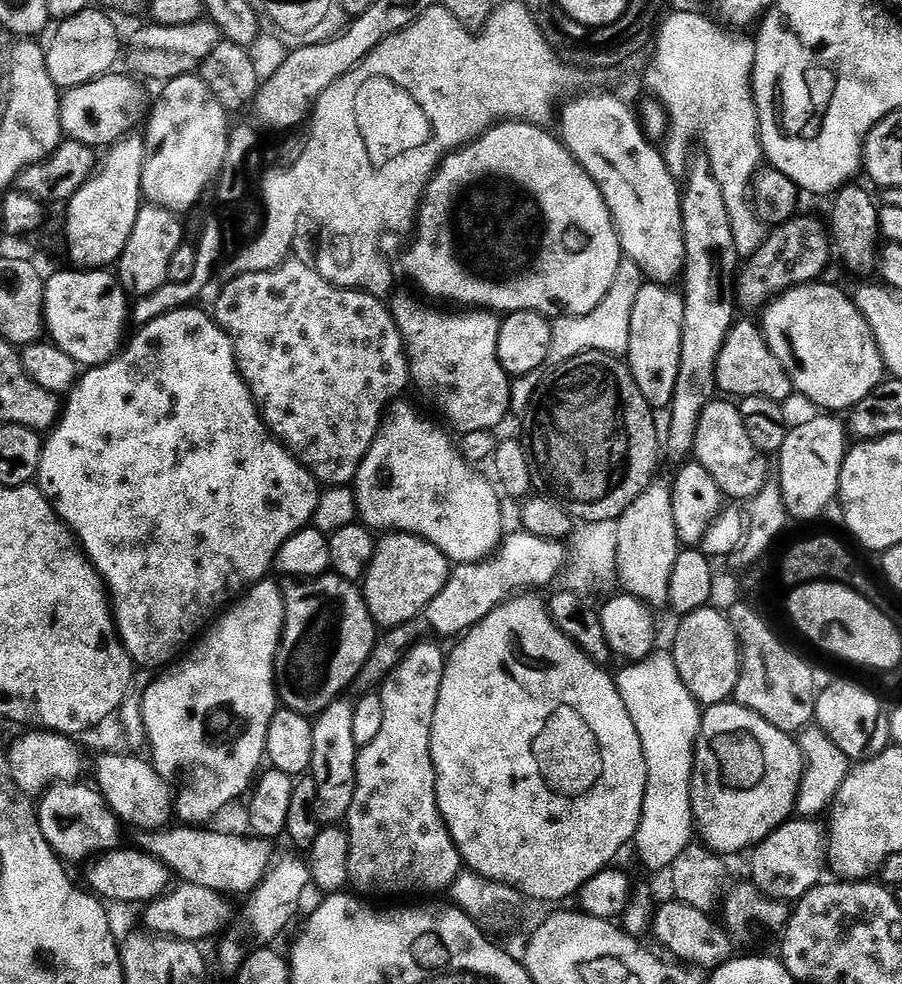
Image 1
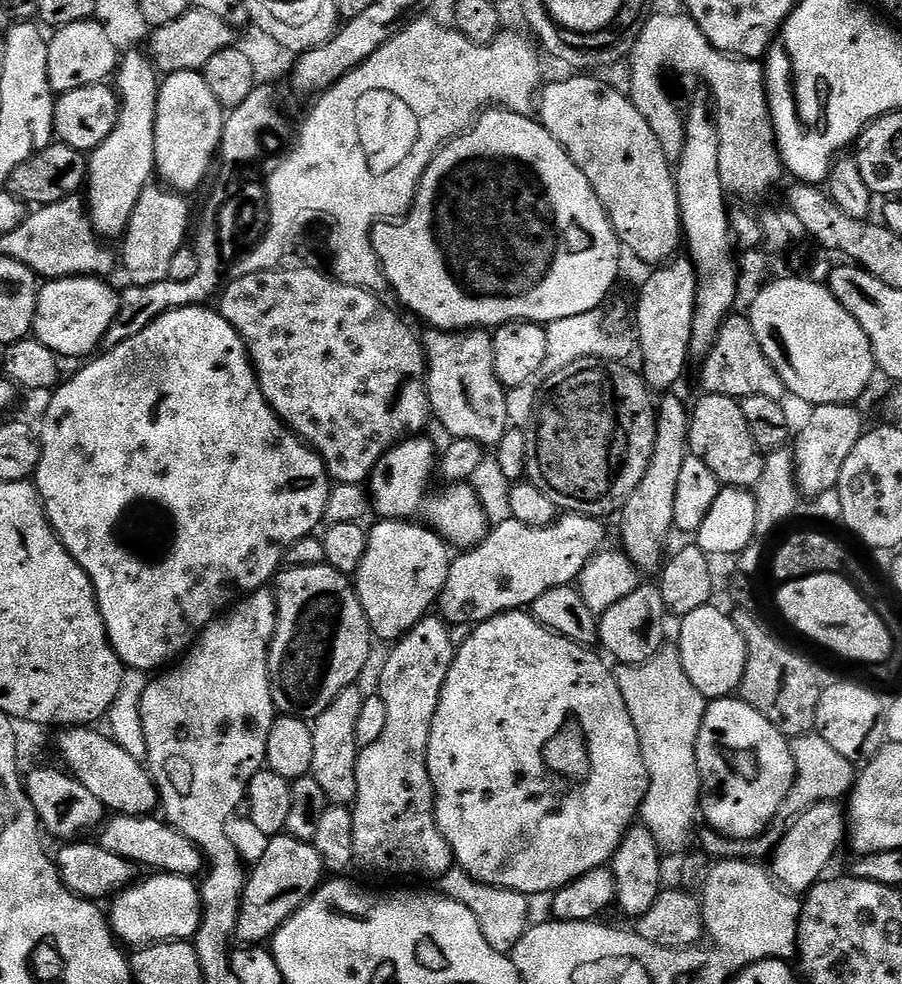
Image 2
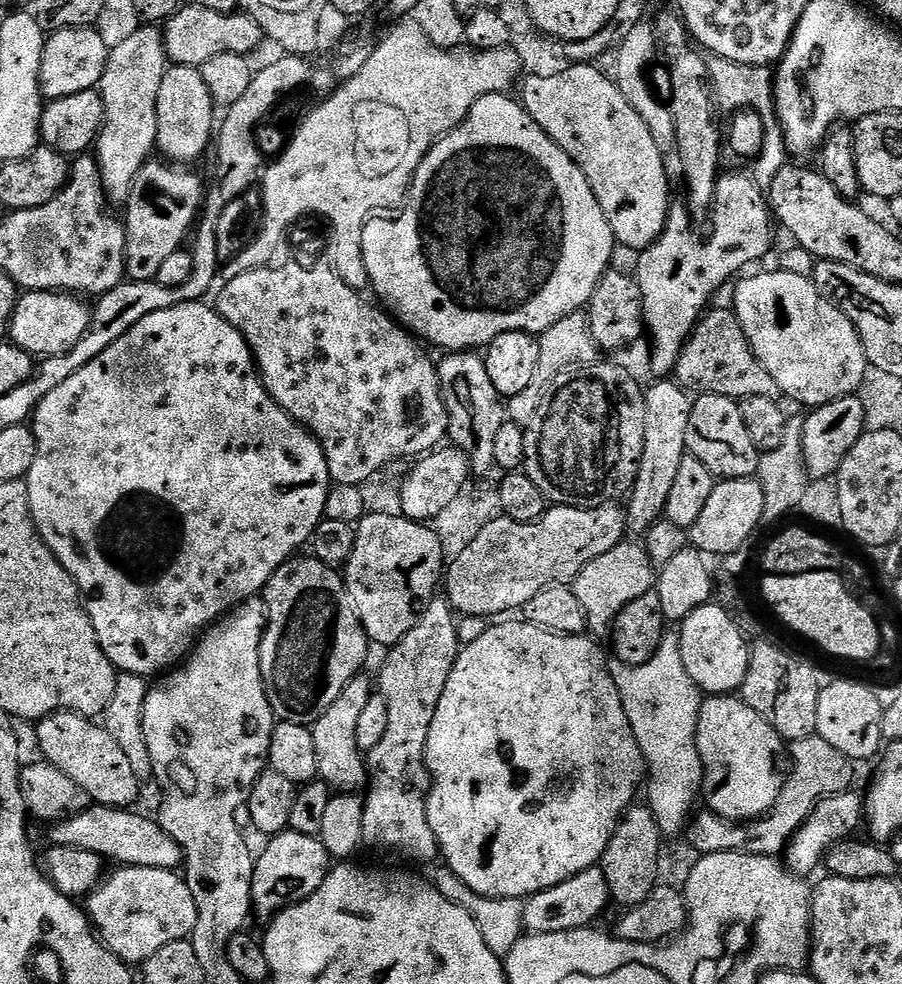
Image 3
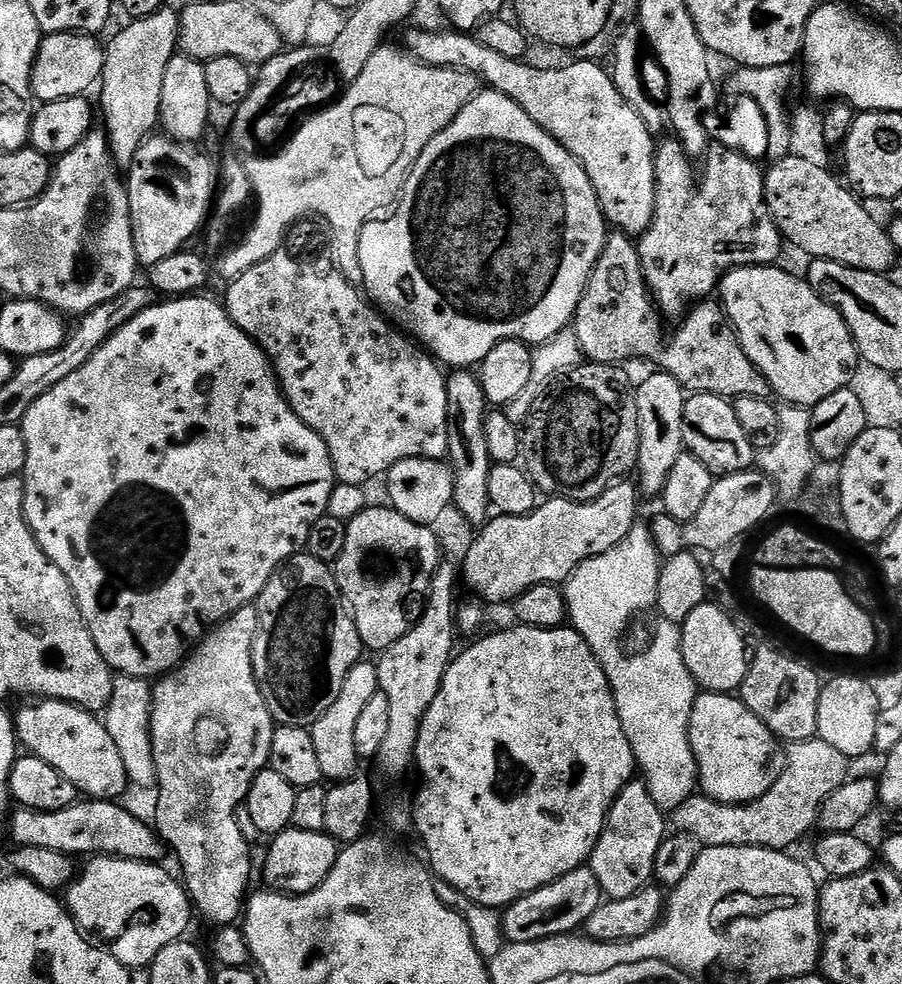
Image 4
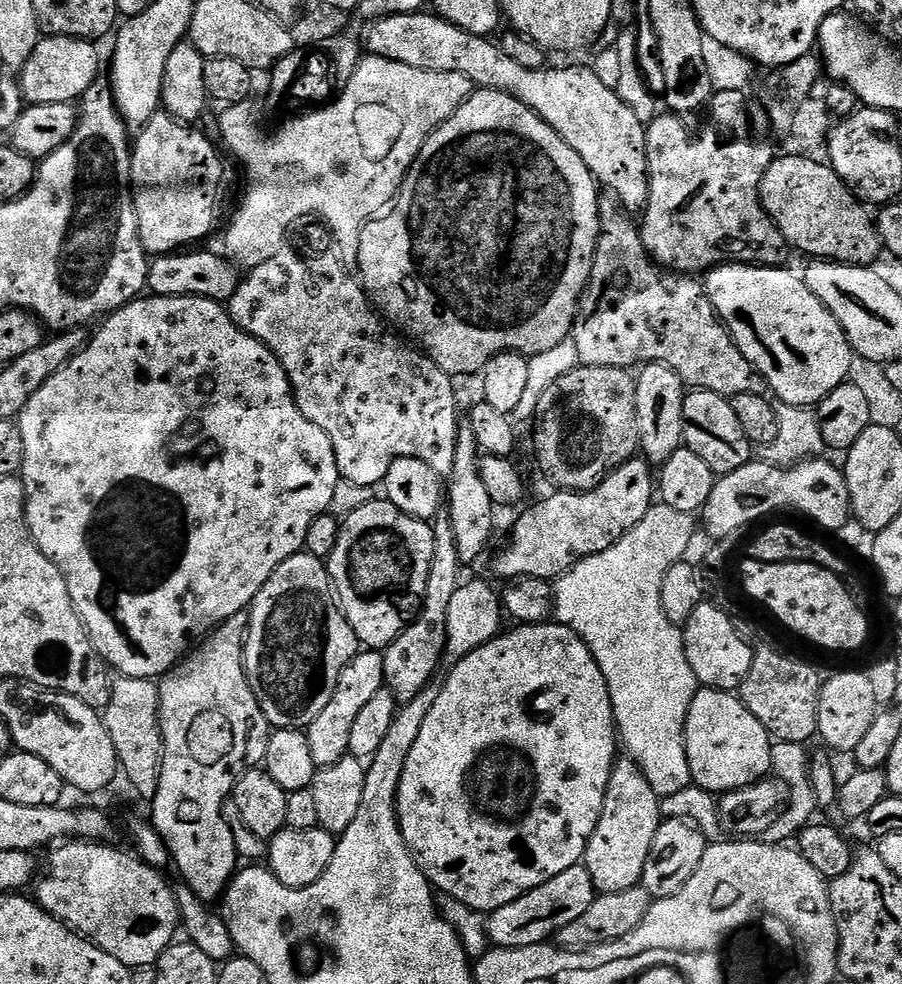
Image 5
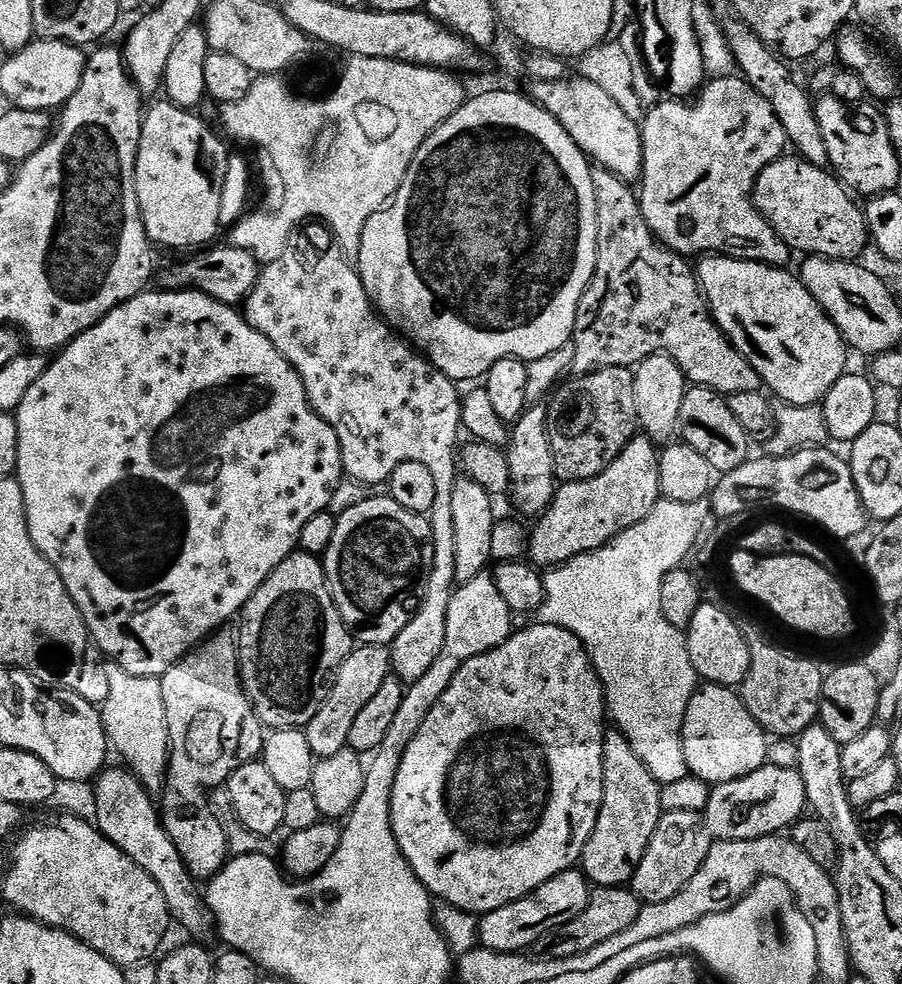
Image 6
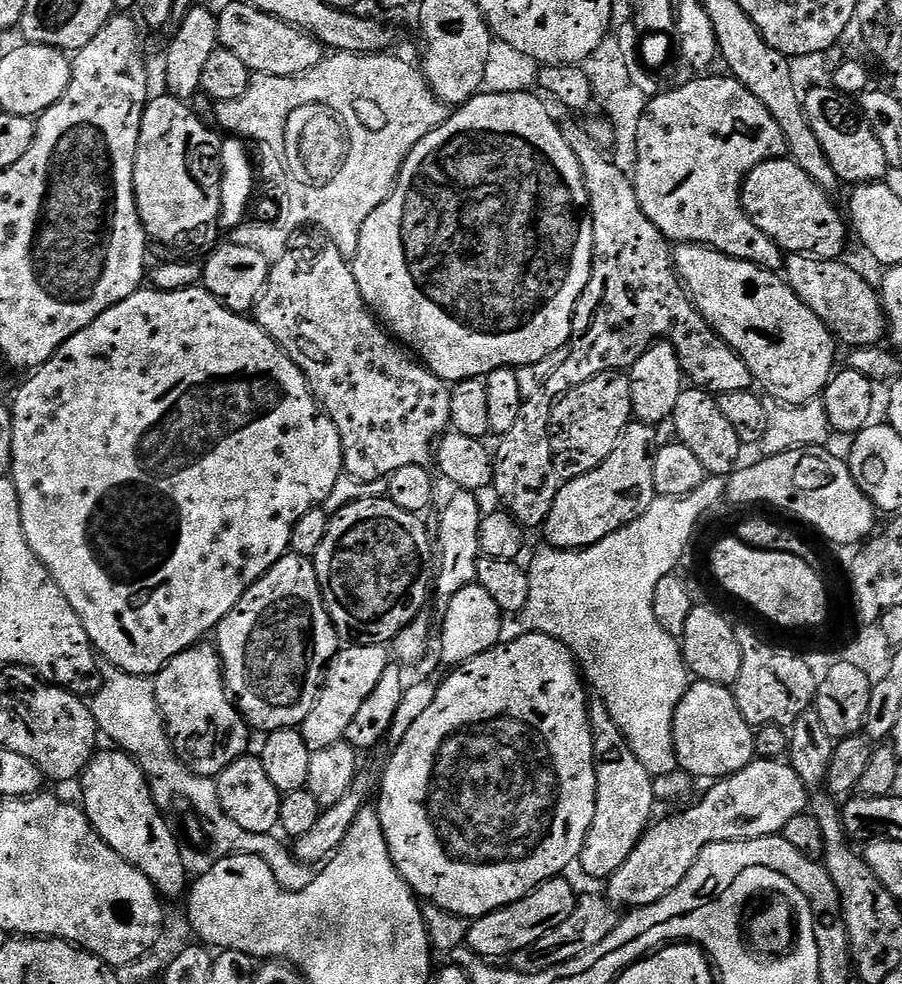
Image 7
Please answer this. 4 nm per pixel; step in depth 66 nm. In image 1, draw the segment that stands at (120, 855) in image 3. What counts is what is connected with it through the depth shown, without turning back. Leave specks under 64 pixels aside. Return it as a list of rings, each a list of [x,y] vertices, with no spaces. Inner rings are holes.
[[[176,826],[180,828],[165,827],[163,830],[148,830],[138,842],[139,847],[151,856],[157,856],[167,866],[173,877],[179,878],[183,883],[202,886],[206,890],[214,890],[221,894],[228,892],[241,892],[247,894],[260,884],[260,879],[268,872],[274,859],[274,853],[267,839],[251,838],[243,840],[240,836],[227,836],[224,832],[207,832],[204,826]]]

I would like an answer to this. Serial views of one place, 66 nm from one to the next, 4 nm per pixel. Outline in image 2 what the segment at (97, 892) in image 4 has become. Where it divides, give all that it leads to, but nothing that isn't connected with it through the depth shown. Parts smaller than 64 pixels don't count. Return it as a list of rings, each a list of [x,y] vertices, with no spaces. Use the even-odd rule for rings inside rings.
[[[152,874],[149,880],[141,879],[124,889],[111,901],[110,923],[115,939],[121,945],[136,944],[132,946],[147,946],[169,940],[191,941],[200,929],[200,889],[195,879],[186,876],[170,876],[167,874]]]

